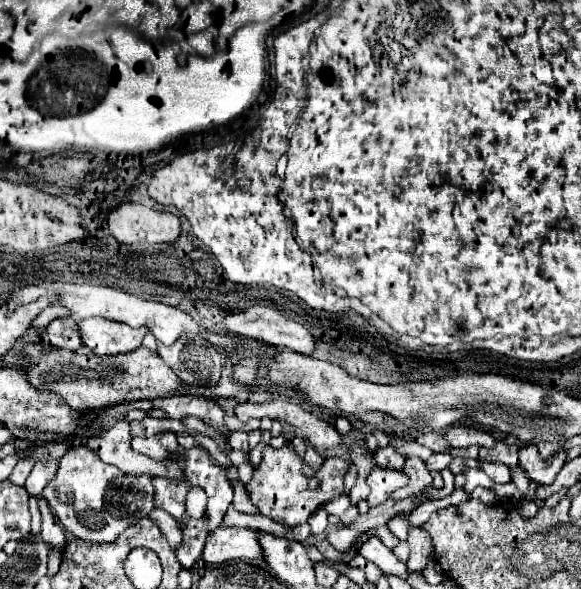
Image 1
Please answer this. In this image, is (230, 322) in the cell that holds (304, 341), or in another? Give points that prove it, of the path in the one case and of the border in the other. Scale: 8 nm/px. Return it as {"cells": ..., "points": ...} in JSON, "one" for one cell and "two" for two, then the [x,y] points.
{"cells":"one","points":[[303,342]]}

